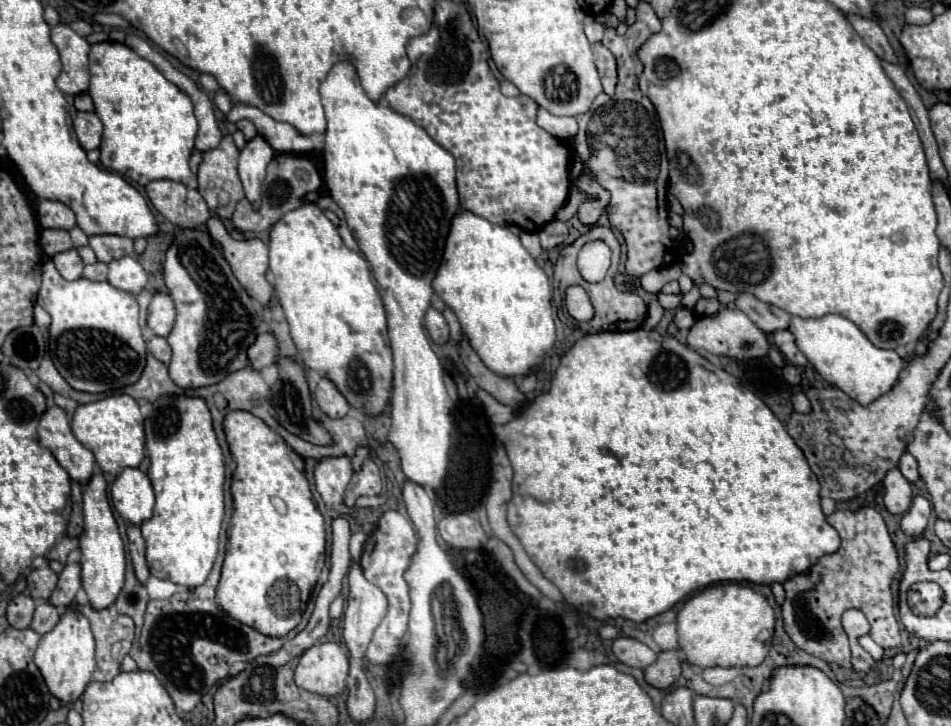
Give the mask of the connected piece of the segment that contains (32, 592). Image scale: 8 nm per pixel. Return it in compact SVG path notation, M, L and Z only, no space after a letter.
M50 567L32 569L28 573L28 595L32 599L48 599L56 589L56 581L58 575Z

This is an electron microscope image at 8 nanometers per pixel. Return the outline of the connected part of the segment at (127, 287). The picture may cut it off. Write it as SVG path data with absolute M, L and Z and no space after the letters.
M136 257L116 259L116 261L108 263L108 269L110 269L108 283L112 283L112 287L116 287L116 289L128 291L130 295L138 295L146 287L148 275Z

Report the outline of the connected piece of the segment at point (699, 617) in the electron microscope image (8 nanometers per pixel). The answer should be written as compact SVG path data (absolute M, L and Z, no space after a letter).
M722 583L708 587L694 597L690 597L678 613L678 643L686 655L686 661L696 667L756 667L768 655L774 633L774 609L768 605L766 597L754 589L738 583Z

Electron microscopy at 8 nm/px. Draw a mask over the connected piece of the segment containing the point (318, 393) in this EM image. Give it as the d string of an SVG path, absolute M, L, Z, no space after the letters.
M320 379L318 387L314 391L314 399L318 407L332 419L344 417L350 413L348 401L342 397L342 393L336 389L336 385L330 379Z

